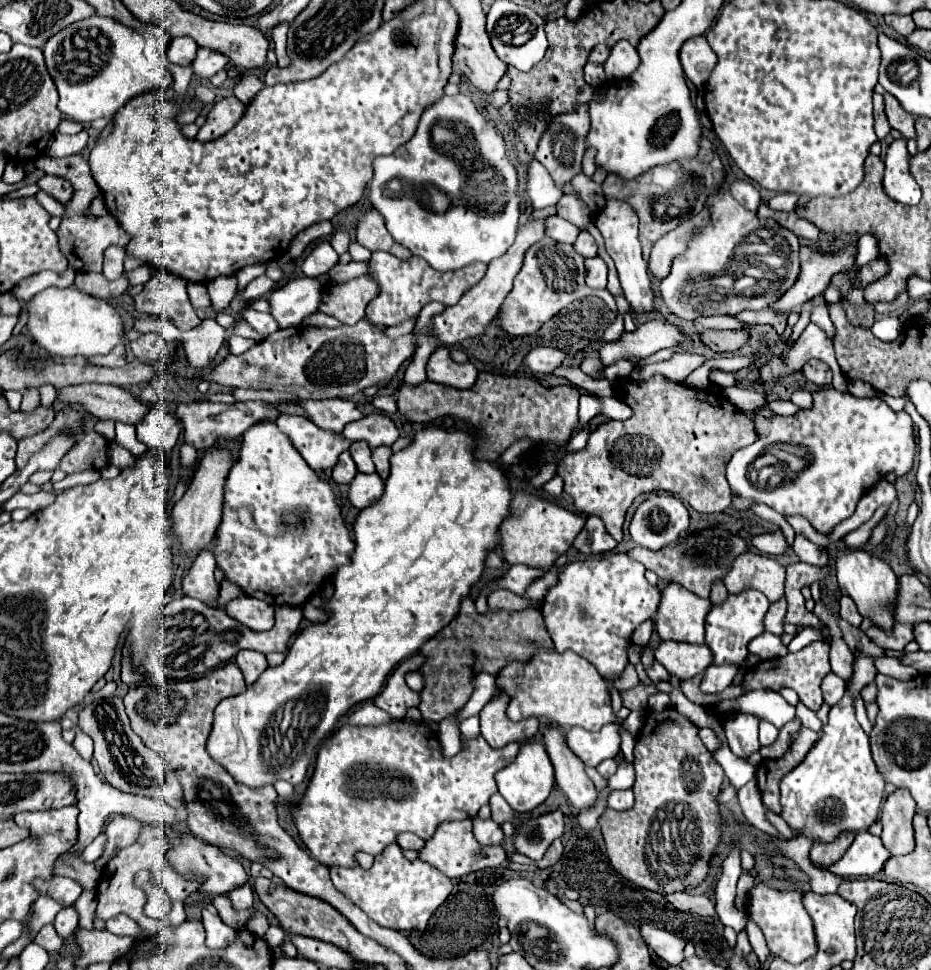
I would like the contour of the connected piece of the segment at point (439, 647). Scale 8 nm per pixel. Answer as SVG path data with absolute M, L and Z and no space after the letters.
M465 596L461 600L459 614L419 648L419 654L425 658L419 668L425 682L423 690L419 692L419 710L423 718L441 722L455 714L473 694L477 674L495 674L509 660L527 660L531 656L531 648L527 646L531 644L553 650L553 642L545 630L543 616L537 606L527 606L519 612L499 608L497 612L487 610L485 614L479 614L473 598Z

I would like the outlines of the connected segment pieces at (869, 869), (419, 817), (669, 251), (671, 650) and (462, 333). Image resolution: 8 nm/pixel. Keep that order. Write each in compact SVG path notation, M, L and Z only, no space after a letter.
M859 832L849 850L843 854L843 858L829 866L829 870L843 878L875 876L877 872L881 872L887 860L889 852L883 848L881 840L869 832Z
M397 720L397 722L391 722L391 724L385 724L385 726L351 726L351 724L343 724L339 726L321 746L319 750L319 756L317 756L317 764L315 764L315 774L309 782L309 788L305 792L305 796L301 798L299 802L299 810L293 814L295 818L295 824L299 828L299 836L303 840L303 844L309 848L309 852L313 854L313 858L317 858L321 864L335 864L335 866L343 866L343 868L355 868L359 866L357 860L355 860L355 854L357 852L369 852L369 854L379 854L387 844L395 842L397 840L397 834L401 832L411 832L411 834L417 834L419 838L423 840L429 840L433 836L433 832L437 830L439 824L443 822L451 822L451 820L465 820L465 818L475 818L477 816L477 810L483 806L483 804L489 804L489 798L497 792L495 788L495 772L499 772L501 768L509 766L515 756L519 754L519 744L517 742L511 742L499 750L491 748L483 736L471 740L467 744L465 750L461 750L457 756L453 758L443 758L441 756L441 744L439 744L439 738L425 726L425 724L417 724L417 722L409 722L409 720Z
M705 206L697 216L693 216L691 220L685 220L679 228L671 230L661 240L657 240L657 244L651 250L651 258L649 258L649 272L655 278L665 278L669 274L673 258L687 250L687 244L689 244L693 232L697 232L709 224L709 218L711 218L709 214L711 212Z
M665 640L657 646L655 660L661 662L671 676L687 680L695 678L697 674L703 674L705 668L713 662L713 654L705 644L695 646L687 642Z
M533 220L533 222L525 224L525 226L521 226L519 232L517 232L515 242L511 246L511 250L505 256L501 256L501 258L497 258L497 260L493 260L489 264L489 270L487 270L485 278L479 284L475 284L469 292L465 292L463 298L455 306L447 306L443 314L439 314L439 316L433 318L433 330L441 338L443 344L453 346L453 344L463 342L467 338L475 338L475 336L479 336L479 334L483 334L487 330L487 326L491 324L491 320L497 316L497 312L499 312L505 296L513 288L513 278L521 270L521 262L523 262L525 250L531 244L539 242L543 236L545 236L545 220Z

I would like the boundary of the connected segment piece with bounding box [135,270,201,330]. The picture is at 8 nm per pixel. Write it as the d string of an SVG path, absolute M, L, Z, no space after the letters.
M157 270L145 288L135 296L135 308L139 314L159 316L175 322L181 330L189 330L201 324L201 320L187 298L185 286L187 282L183 278Z

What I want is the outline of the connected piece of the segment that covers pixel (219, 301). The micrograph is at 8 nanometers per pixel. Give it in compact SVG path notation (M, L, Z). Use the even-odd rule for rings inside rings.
M221 276L221 278L209 280L209 282L207 282L207 292L209 292L209 298L211 298L213 310L215 310L215 312L227 310L229 302L231 302L233 296L235 296L235 290L237 290L237 280L235 280L235 276Z

